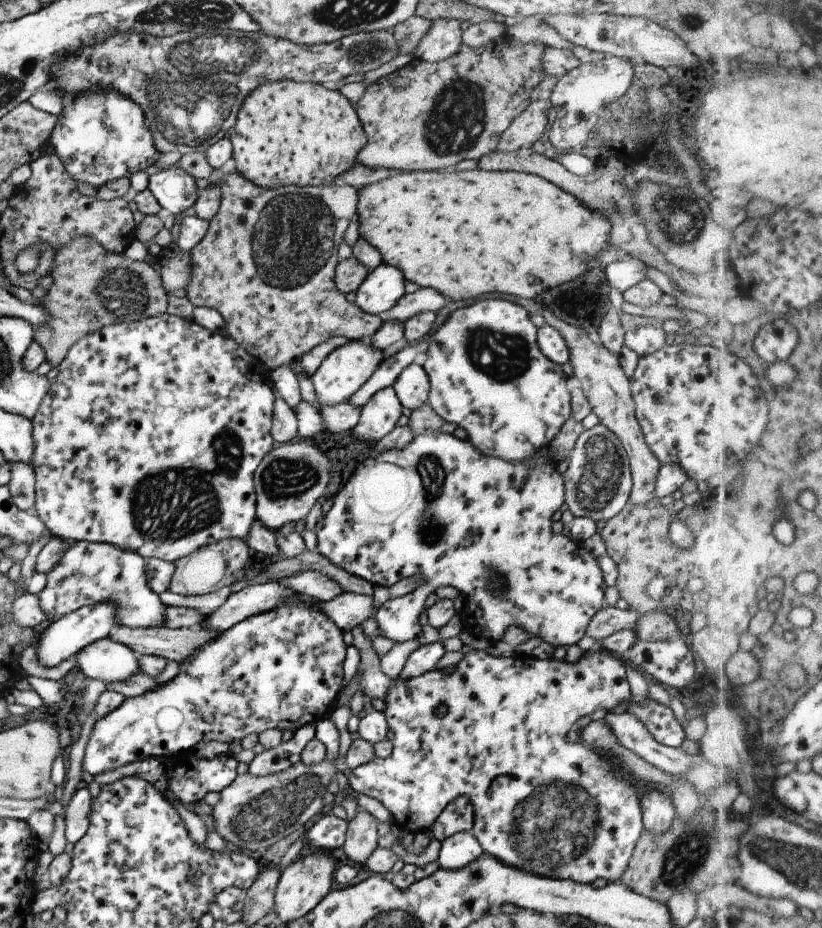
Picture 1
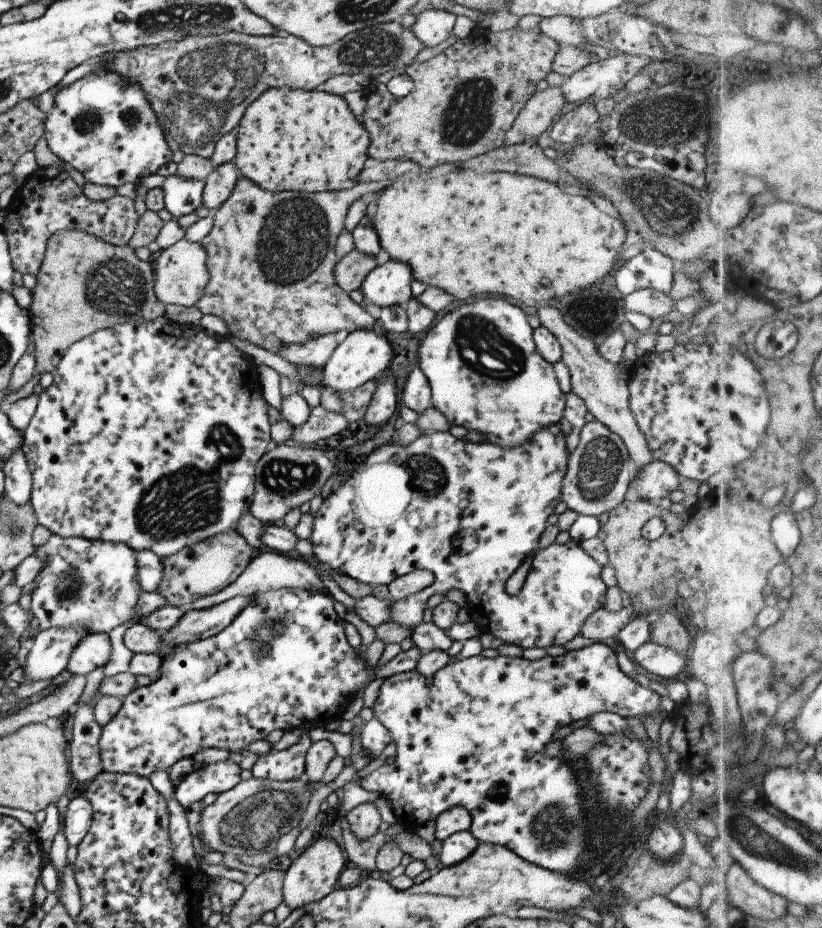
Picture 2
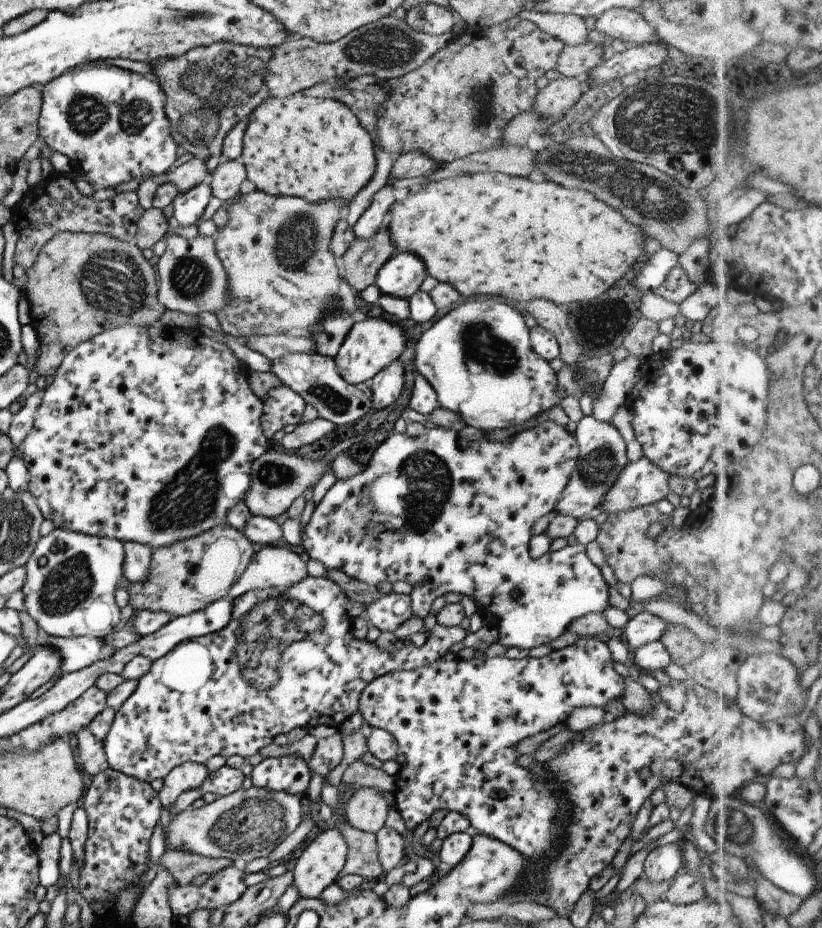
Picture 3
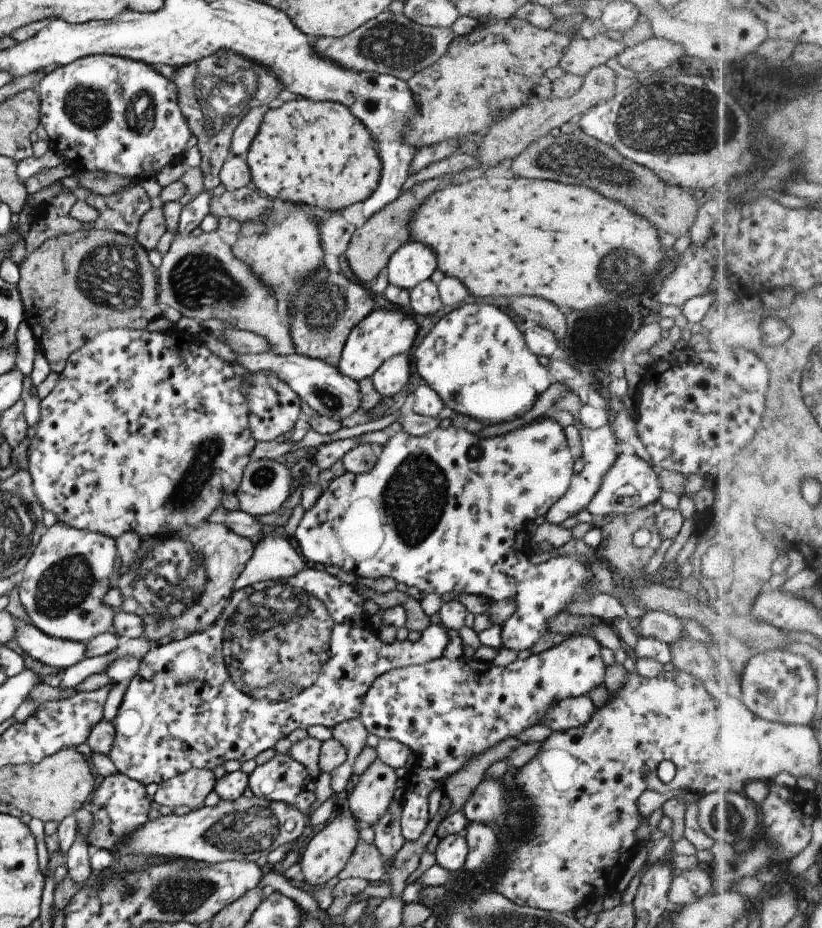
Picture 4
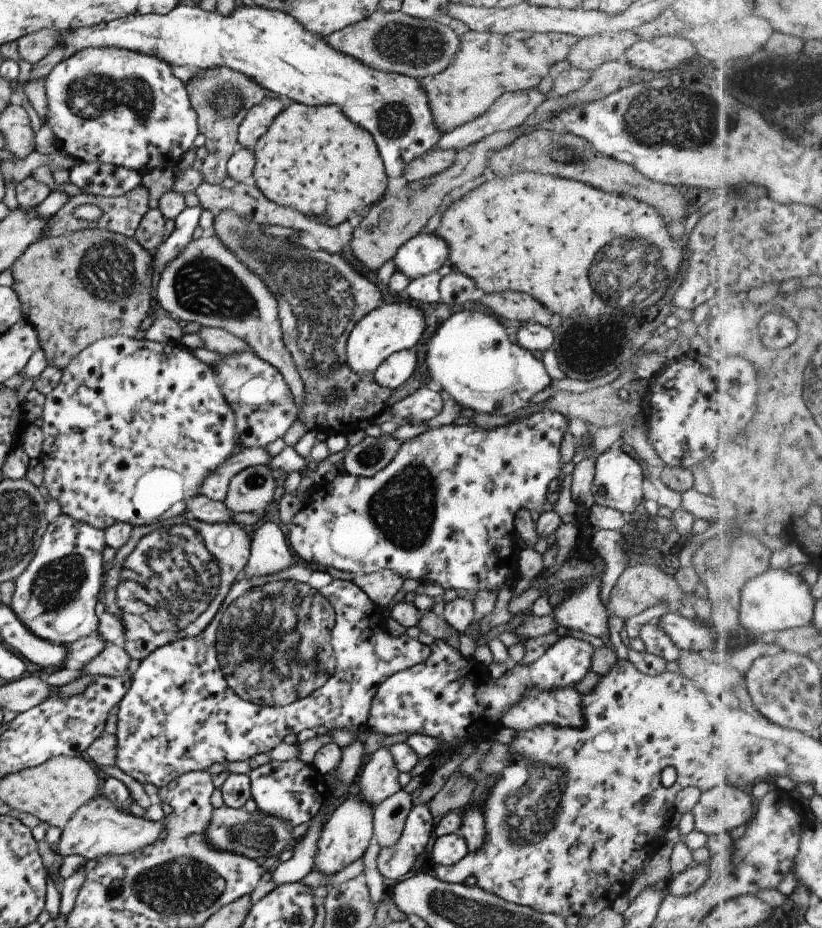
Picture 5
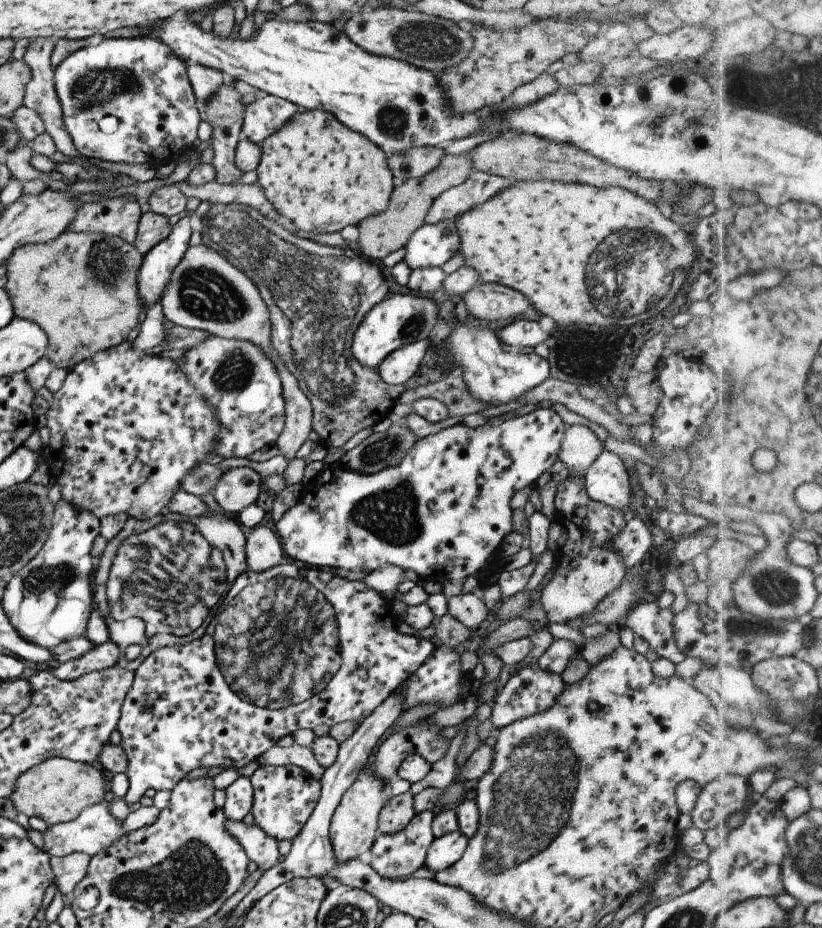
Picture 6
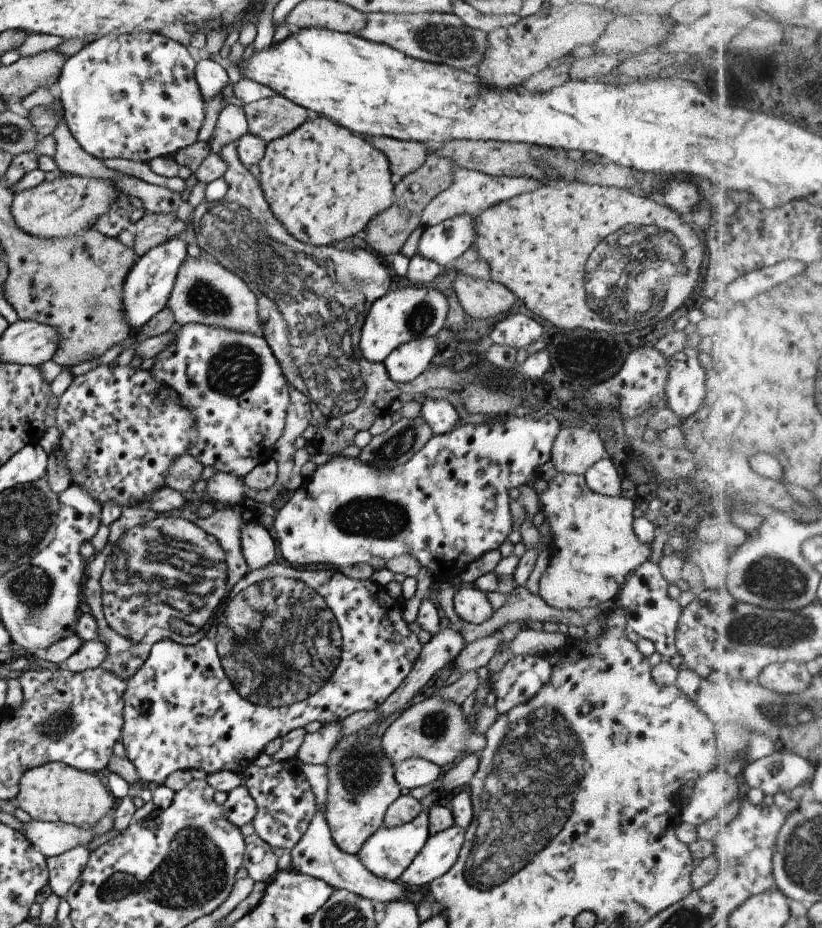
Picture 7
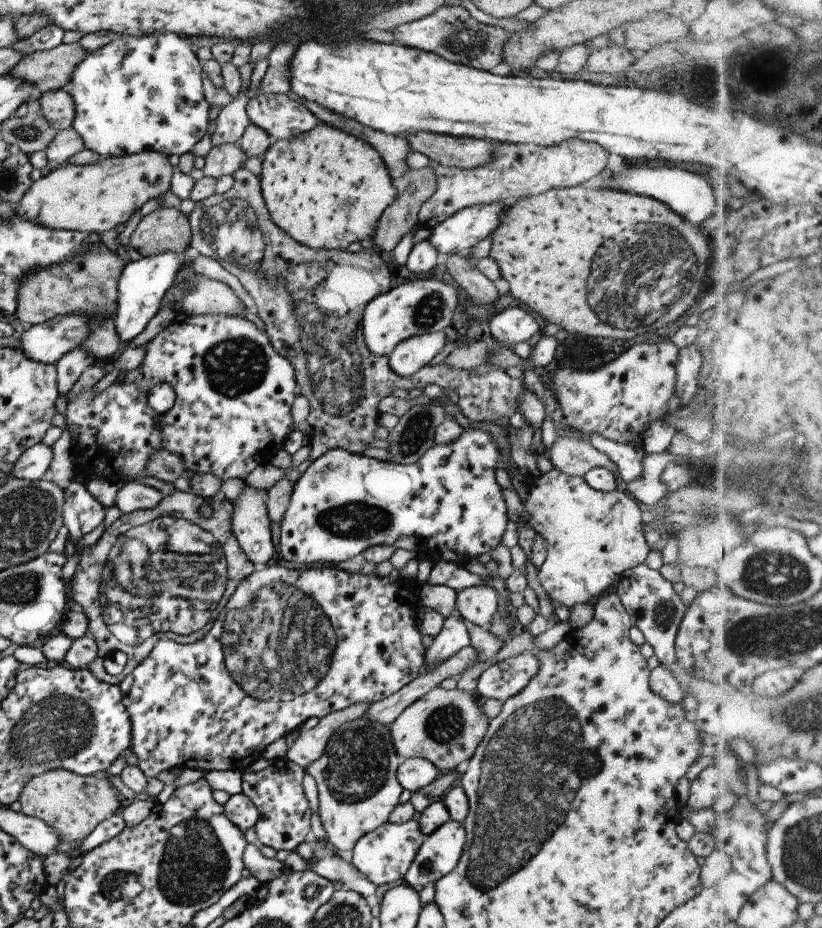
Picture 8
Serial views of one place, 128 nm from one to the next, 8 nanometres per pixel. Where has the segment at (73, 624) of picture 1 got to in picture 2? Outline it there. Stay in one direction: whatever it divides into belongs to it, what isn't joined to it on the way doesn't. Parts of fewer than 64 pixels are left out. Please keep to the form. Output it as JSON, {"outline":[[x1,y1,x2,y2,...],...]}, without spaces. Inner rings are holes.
{"outline":[[82,627,48,628,33,636,33,645,22,667,25,684,51,680,67,664,73,647,86,635]]}

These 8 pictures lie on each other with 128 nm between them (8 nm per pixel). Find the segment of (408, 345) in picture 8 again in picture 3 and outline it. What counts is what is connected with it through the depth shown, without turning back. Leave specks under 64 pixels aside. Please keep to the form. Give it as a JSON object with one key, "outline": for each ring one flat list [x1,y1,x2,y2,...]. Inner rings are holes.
{"outline":[[395,359,370,378,368,382,370,407,384,408,394,402,401,392,401,386,403,386,403,367,399,359]]}

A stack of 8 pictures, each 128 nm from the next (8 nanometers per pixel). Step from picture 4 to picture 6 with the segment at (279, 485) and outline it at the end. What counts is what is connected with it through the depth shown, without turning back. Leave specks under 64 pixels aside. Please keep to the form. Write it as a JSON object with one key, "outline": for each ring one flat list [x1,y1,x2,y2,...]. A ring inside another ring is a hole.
{"outline":[[236,467,226,470,215,483,211,494,216,504,225,512,235,516,245,506,255,503,261,476,249,467]]}

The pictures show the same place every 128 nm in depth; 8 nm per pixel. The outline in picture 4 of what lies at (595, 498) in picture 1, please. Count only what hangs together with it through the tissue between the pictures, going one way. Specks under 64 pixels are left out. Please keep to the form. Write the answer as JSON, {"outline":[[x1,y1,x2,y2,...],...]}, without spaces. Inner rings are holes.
{"outline":[[608,424,594,430,590,430,583,426,583,428,579,430,579,434,582,450,581,459,585,464,579,474,571,477,570,484,565,494,563,494,555,504,552,504,549,510,546,510,544,514,545,522,552,525,561,524,565,518,574,516,587,506,587,503,592,499,592,496,599,486,601,477,617,456,613,453,613,445,617,442,617,439,614,437,612,429]]}

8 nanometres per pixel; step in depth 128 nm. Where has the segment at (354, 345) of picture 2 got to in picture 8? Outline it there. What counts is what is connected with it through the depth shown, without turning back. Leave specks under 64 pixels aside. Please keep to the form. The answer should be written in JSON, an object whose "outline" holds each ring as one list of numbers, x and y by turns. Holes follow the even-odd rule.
{"outline":[[431,275,415,276,413,279,407,279,403,283,395,286,395,288,390,288,387,292,372,298,363,307,361,319,361,333,367,350,375,356,387,357,393,348,395,348,395,345,406,338,443,331,452,322,451,316,453,310,455,310,455,306,457,306,457,292,455,289,456,286,454,284,433,279]]}

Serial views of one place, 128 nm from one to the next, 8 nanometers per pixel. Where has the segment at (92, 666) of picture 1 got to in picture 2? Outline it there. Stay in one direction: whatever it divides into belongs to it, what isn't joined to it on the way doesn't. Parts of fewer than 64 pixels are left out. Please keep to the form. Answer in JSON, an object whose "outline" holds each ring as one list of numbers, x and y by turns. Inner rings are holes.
{"outline":[[87,633,73,647,64,669,73,675,83,675,98,666,103,666,107,660,111,646,107,633]]}

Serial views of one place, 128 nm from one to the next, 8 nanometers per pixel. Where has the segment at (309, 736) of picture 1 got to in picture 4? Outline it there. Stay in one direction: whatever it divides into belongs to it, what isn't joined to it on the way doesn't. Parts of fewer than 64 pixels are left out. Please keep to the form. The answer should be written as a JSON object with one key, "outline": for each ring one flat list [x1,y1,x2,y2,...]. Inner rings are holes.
{"outline":[[275,755,261,765,255,765,248,775,248,787,253,797,265,799,269,802,282,802,297,809,302,814,314,803,315,793,313,778,307,769,293,757,287,755]]}

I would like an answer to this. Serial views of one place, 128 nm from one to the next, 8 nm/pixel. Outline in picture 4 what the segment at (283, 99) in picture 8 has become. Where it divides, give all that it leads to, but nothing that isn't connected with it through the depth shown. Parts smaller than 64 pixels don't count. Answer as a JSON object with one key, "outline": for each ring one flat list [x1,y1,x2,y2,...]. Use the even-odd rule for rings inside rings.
{"outline":[[267,105,253,107,232,130,232,139,230,140,230,155,245,158,249,145,263,120,263,115,267,112]]}

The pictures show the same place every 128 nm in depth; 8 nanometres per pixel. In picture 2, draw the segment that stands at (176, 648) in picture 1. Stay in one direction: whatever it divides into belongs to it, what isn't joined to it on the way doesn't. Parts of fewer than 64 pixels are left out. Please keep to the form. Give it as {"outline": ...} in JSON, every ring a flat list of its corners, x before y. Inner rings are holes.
{"outline":[[135,622,123,635,123,644,132,654,153,653,162,657,170,651,171,647,165,647,160,642,160,636,142,622]]}

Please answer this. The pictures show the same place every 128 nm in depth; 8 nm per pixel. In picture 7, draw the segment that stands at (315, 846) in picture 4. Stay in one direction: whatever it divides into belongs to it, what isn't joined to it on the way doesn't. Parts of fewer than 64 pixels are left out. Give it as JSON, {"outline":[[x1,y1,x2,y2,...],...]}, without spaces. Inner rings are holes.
{"outline":[[364,729,340,735,340,740,333,745,323,766,327,777,324,817,331,840,340,851,355,855,365,840,382,825,387,807,401,794,401,788,394,779,394,767,382,751,380,737,368,735]]}

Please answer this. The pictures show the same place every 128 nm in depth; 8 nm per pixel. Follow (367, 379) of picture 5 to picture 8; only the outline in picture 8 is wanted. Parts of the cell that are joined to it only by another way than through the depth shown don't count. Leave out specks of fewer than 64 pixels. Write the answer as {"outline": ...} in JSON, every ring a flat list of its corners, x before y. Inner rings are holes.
{"outline":[[243,167,232,175,231,188,221,195,213,194,196,203,188,214,190,244,198,254,219,261,225,272,237,277,244,289,250,294,257,308,256,315,265,324,274,351,286,358,293,367,295,380,310,404,305,417,310,426,307,462,315,460,327,450,339,447,347,452,360,454,375,440,377,403,395,388,422,390,427,384,436,384,441,389,451,389,462,399,461,412,470,423,487,422,509,418,516,412,518,398,522,393,523,382,512,379,505,370,493,365,479,365,476,369,458,371,450,369,444,362,435,366,425,365,415,374,400,377,389,368,386,356,371,354,362,337,363,307,372,298,387,292,389,288,388,267,381,260,378,251,369,246,362,251,350,253,339,249,308,248,285,234,270,219,260,193,258,177]]}

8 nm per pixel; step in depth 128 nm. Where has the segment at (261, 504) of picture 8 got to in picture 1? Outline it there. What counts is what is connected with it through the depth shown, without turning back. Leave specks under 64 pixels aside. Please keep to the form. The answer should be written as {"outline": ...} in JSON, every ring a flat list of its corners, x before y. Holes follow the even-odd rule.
{"outline":[[316,571,297,572,291,576,285,576,277,580,279,586,285,586,293,590,295,594,301,594,314,600,330,600,342,593,335,580],[223,587,205,595,181,596,165,591,158,596,159,600,165,604,165,607,193,608,199,614,207,615,213,612,213,610,217,610,225,602,230,596,229,592,231,592,229,587]]}

